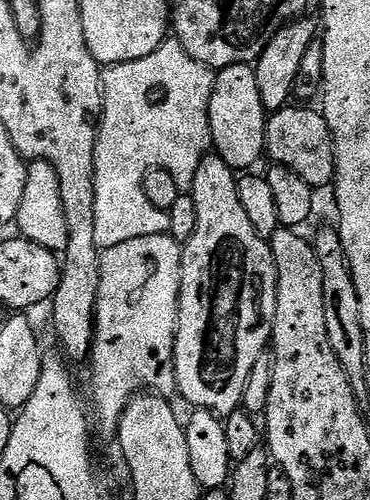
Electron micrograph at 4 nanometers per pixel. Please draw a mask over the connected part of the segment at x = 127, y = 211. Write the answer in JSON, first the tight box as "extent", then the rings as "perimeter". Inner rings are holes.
{"extent":[94,39,216,250],"perimeter":[[[176,39],[164,40],[153,53],[142,59],[110,65],[103,70],[102,116],[98,121],[94,151],[95,242],[99,250],[118,247],[118,243],[142,239],[146,235],[158,235],[168,230],[170,219],[167,212],[156,209],[154,203],[146,199],[144,177],[149,169],[168,169],[181,191],[191,190],[202,159],[209,156],[212,149],[208,112],[215,82],[216,73],[195,61]]]}

